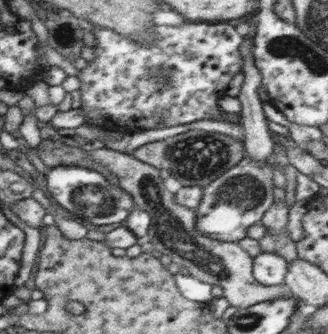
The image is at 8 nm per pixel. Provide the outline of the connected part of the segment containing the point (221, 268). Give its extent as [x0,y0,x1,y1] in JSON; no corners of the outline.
[89,145,291,309]

